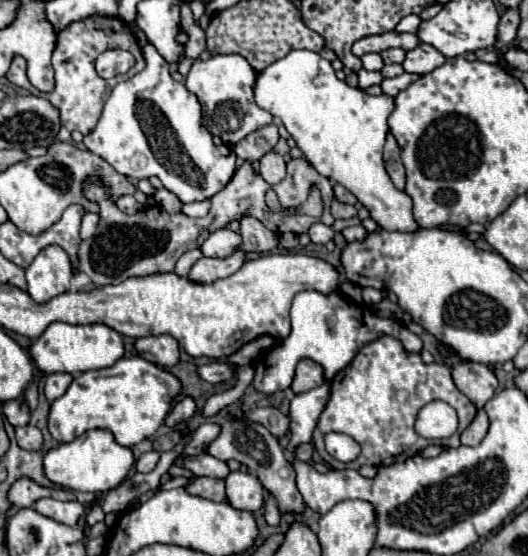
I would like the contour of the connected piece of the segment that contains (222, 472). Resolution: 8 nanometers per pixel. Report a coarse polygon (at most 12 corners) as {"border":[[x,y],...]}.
{"border":[[208,453],[178,457],[176,465],[198,477],[226,479],[230,467]]}

